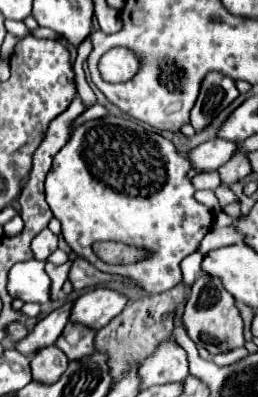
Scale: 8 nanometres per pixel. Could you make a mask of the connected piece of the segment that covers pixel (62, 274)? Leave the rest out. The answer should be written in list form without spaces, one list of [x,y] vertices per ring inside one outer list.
[[[68,261],[68,263],[64,263],[64,265],[46,263],[46,273],[48,273],[48,275],[50,275],[50,279],[52,279],[52,287],[50,287],[50,291],[52,291],[52,301],[60,299],[60,291],[62,291],[64,281],[68,279],[70,265],[72,265],[72,261]]]

